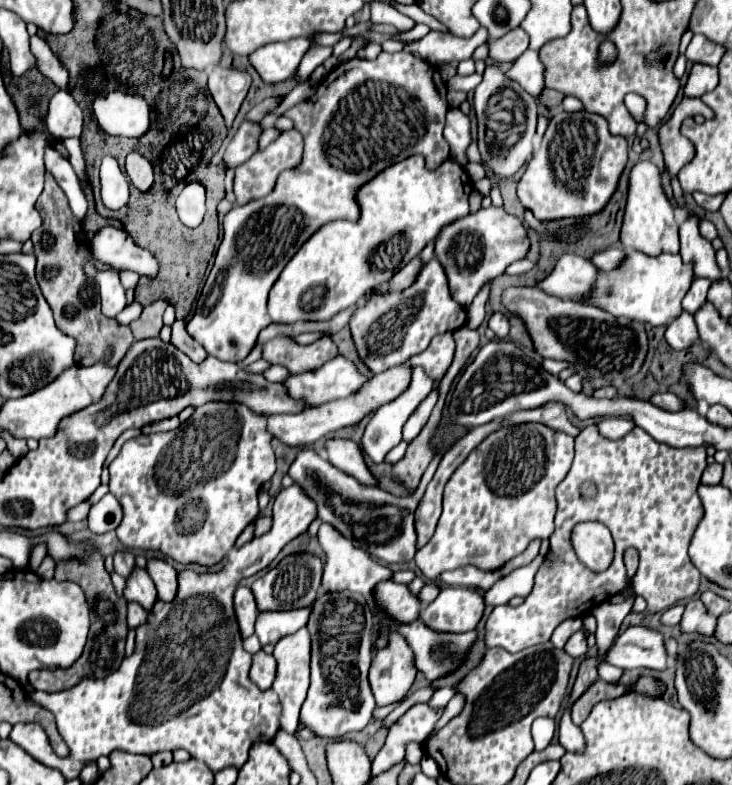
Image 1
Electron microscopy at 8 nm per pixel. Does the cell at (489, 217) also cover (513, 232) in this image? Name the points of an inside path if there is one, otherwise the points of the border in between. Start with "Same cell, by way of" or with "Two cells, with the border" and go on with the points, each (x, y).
Same cell, by way of (497, 234)

